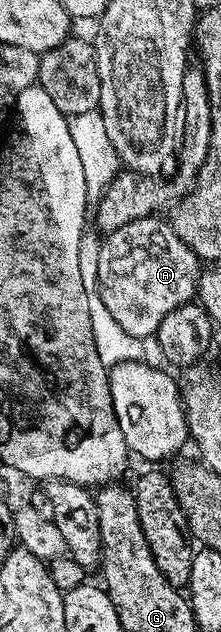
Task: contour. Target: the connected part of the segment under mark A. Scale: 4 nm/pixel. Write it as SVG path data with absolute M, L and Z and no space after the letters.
M159 218L135 219L127 227L119 227L104 238L97 253L95 291L103 299L103 307L127 335L142 339L152 338L168 313L194 300L197 279L203 272L195 251L175 235L168 220Z

